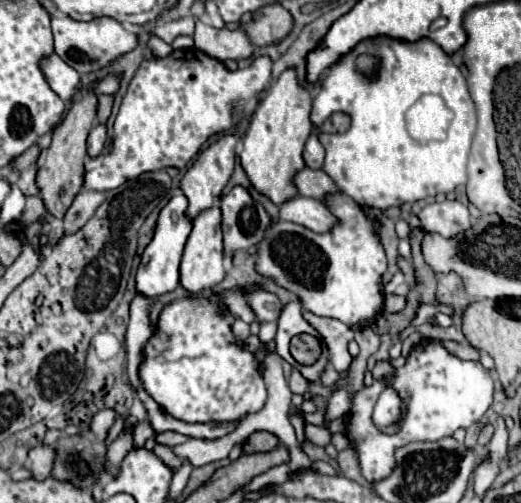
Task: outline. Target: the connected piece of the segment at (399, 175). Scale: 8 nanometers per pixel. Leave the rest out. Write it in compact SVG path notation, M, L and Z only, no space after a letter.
M375 37L371 41L359 43L351 53L341 55L341 59L333 65L331 75L323 81L319 95L313 99L311 121L313 125L323 125L323 121L337 111L351 117L351 127L343 135L323 133L319 137L327 153L323 171L359 205L383 211L387 207L399 207L403 203L435 197L437 193L449 193L455 187L467 183L467 157L475 135L477 111L463 73L431 39L405 43L403 39Z

